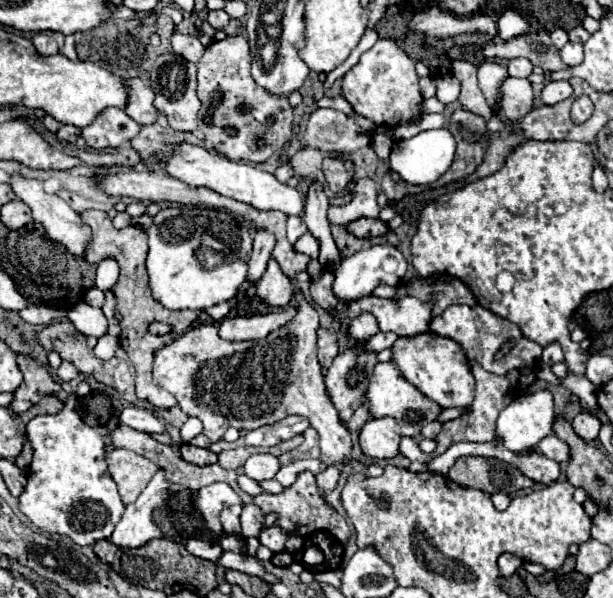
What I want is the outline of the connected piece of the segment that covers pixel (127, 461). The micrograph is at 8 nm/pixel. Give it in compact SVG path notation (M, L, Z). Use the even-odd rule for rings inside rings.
M114 444L106 446L104 460L108 466L108 476L112 476L112 480L116 482L124 504L134 502L158 470L156 464L144 460L144 456L136 456L136 452L116 448Z

